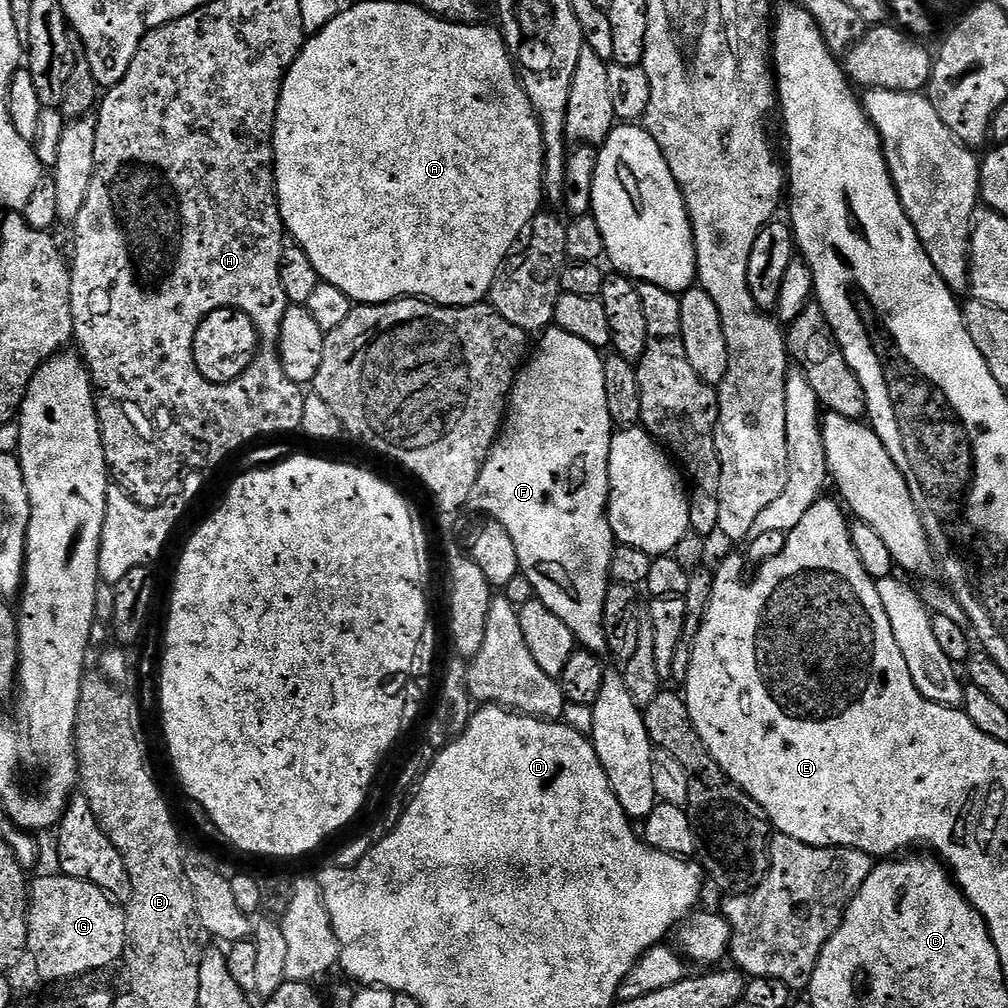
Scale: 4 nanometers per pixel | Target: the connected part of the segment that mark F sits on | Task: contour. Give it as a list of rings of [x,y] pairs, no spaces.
[[[552,326],[539,337],[540,345],[535,345],[530,359],[516,374],[512,383],[512,395],[508,398],[508,410],[504,418],[504,427],[496,437],[496,445],[482,466],[482,474],[478,474],[478,482],[472,491],[471,507],[485,512],[495,523],[506,526],[506,534],[514,542],[514,550],[518,550],[518,562],[522,575],[530,578],[530,586],[534,586],[536,599],[541,600],[570,630],[576,635],[577,645],[590,652],[603,653],[607,649],[604,633],[604,603],[610,583],[610,562],[614,537],[608,521],[608,463],[610,462],[610,442],[614,425],[610,418],[610,406],[606,406],[606,374],[604,373],[604,356],[590,342],[582,342],[582,338],[574,338],[574,334],[566,334],[566,330]]]

